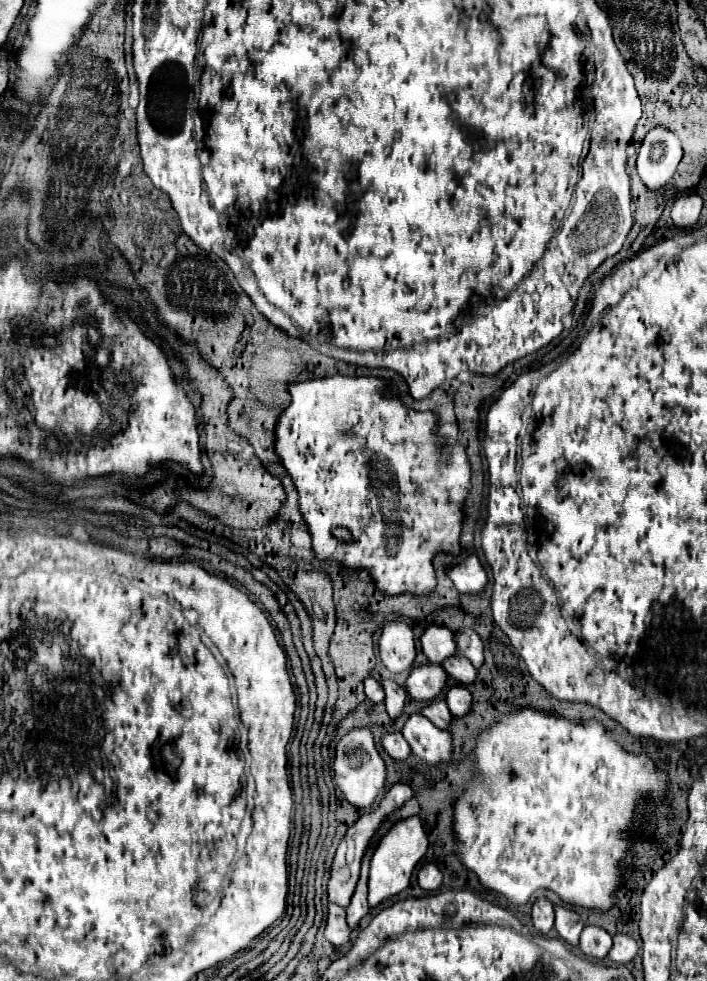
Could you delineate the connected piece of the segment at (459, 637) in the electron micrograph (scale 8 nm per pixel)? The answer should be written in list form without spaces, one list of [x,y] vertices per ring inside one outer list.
[[[461,628],[457,630],[455,640],[457,640],[457,654],[469,658],[475,668],[481,668],[485,662],[485,654],[483,654],[483,640],[479,638],[479,634],[467,632],[467,628]]]

